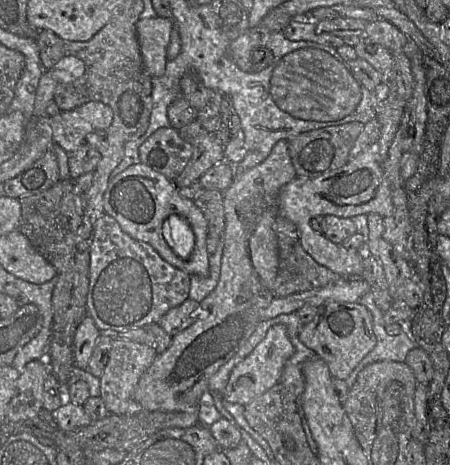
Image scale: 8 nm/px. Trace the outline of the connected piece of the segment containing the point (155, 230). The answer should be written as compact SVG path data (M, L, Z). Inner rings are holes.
M138 163L109 182L104 195L104 212L113 217L131 238L150 244L169 264L189 275L205 277L209 274L207 252L208 223L193 200L183 198L176 184L149 166ZM170 215L185 218L195 235L195 246L188 259L180 258L167 242L167 218Z

